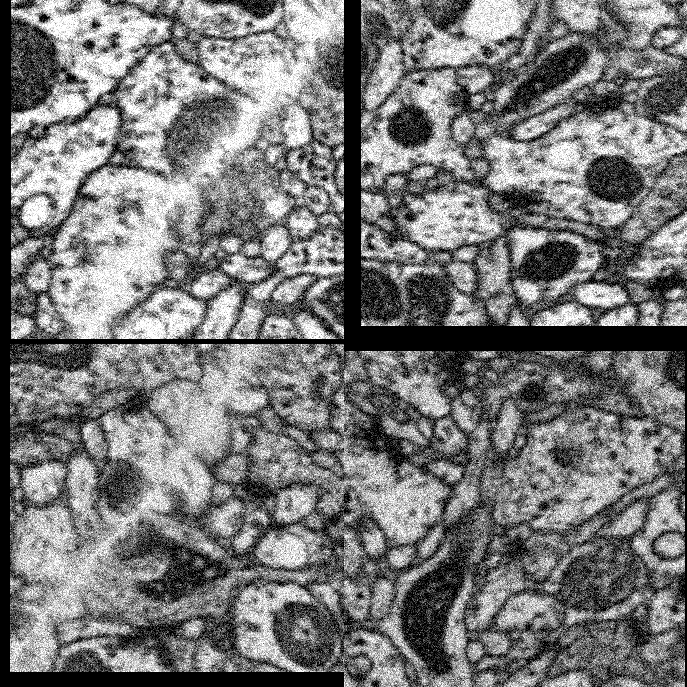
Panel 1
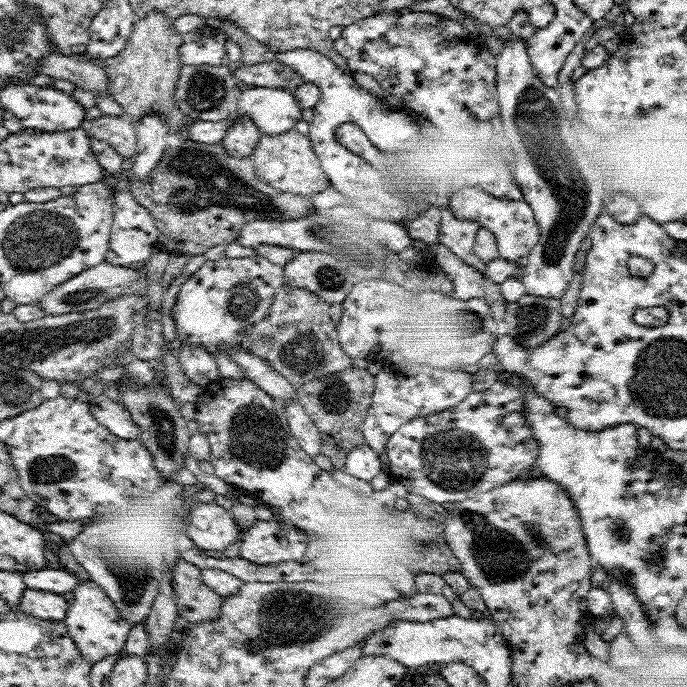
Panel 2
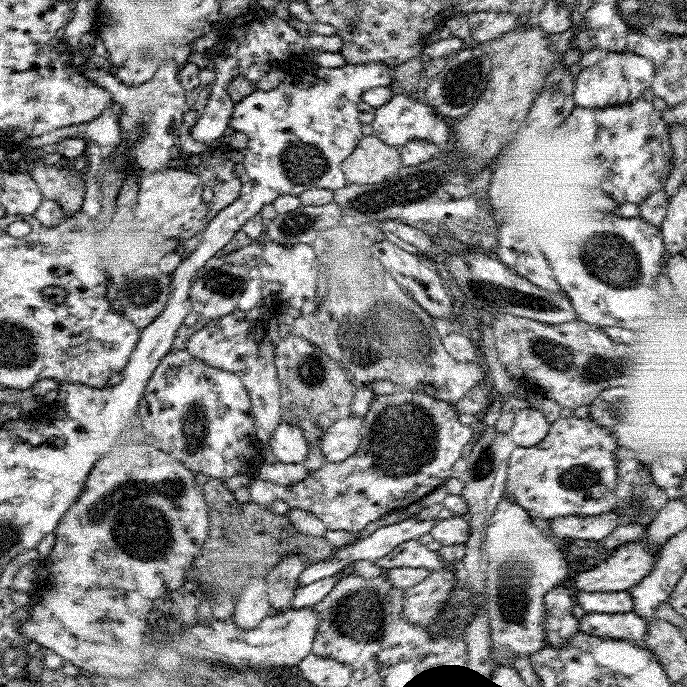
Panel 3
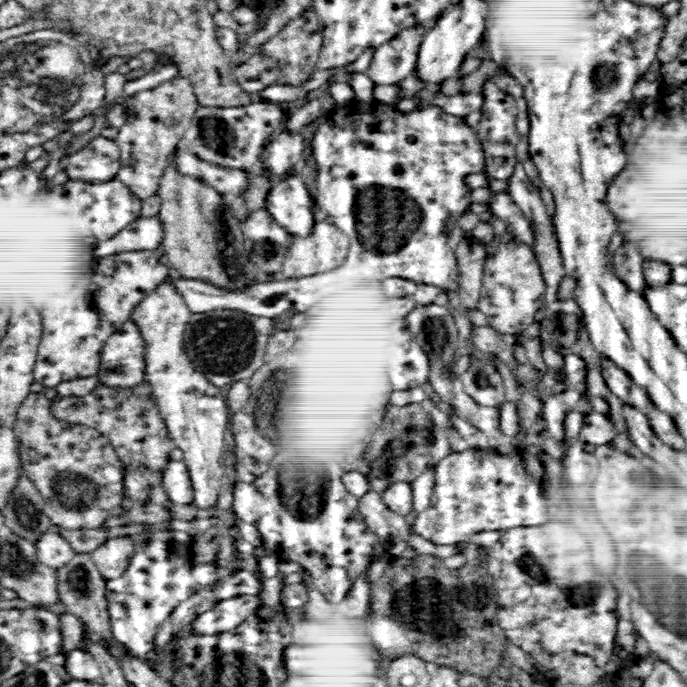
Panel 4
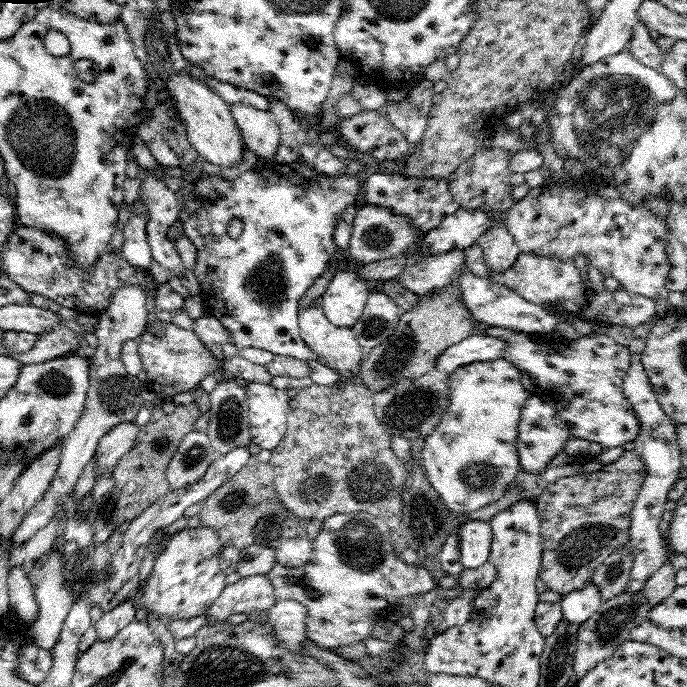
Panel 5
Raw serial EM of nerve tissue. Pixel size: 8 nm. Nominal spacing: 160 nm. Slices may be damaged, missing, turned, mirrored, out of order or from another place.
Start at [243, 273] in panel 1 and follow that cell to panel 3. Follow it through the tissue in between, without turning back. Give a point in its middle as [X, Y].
[383, 542]

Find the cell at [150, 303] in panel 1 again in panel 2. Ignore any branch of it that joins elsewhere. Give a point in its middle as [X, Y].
[481, 645]

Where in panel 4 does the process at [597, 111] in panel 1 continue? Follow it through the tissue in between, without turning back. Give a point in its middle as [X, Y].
[111, 558]

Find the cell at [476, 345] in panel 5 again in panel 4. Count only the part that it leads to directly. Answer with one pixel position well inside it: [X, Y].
[393, 181]

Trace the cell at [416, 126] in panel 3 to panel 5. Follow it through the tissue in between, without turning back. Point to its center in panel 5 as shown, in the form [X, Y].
[343, 302]

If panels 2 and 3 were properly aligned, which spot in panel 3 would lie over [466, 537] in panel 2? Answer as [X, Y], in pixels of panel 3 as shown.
[186, 516]

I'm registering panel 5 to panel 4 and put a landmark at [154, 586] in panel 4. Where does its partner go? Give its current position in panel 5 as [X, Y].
[511, 646]

